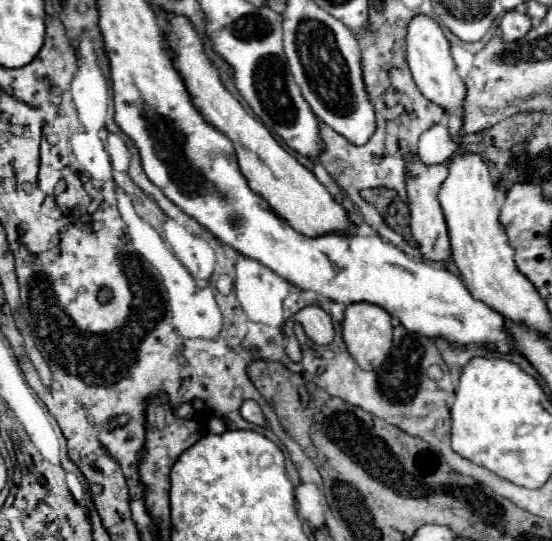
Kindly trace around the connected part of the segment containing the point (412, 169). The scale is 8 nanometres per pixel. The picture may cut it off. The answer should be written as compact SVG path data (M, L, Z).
M408 157L408 199L410 199L410 231L414 241L418 243L418 249L422 253L424 261L432 263L448 263L452 261L452 249L450 249L450 237L448 237L448 227L446 219L438 201L438 191L442 183L448 177L448 167L444 163L426 167L420 163L418 157Z

